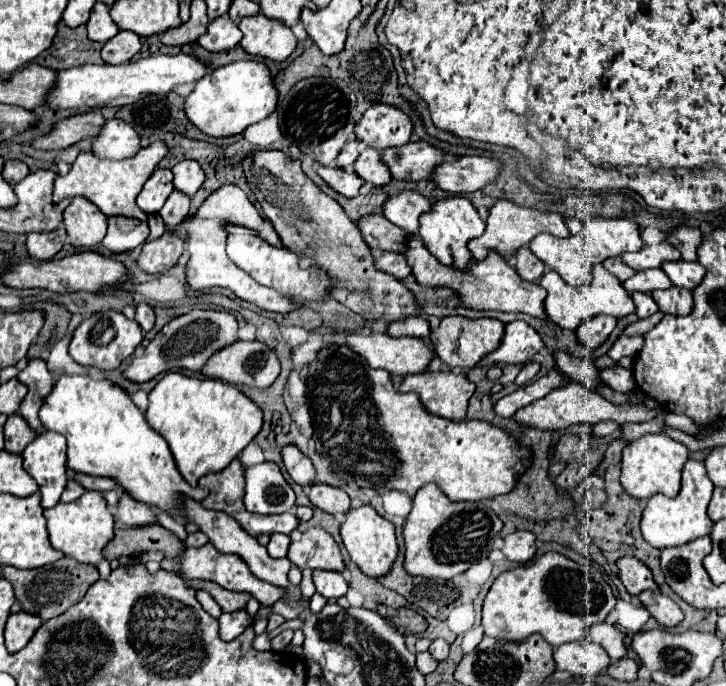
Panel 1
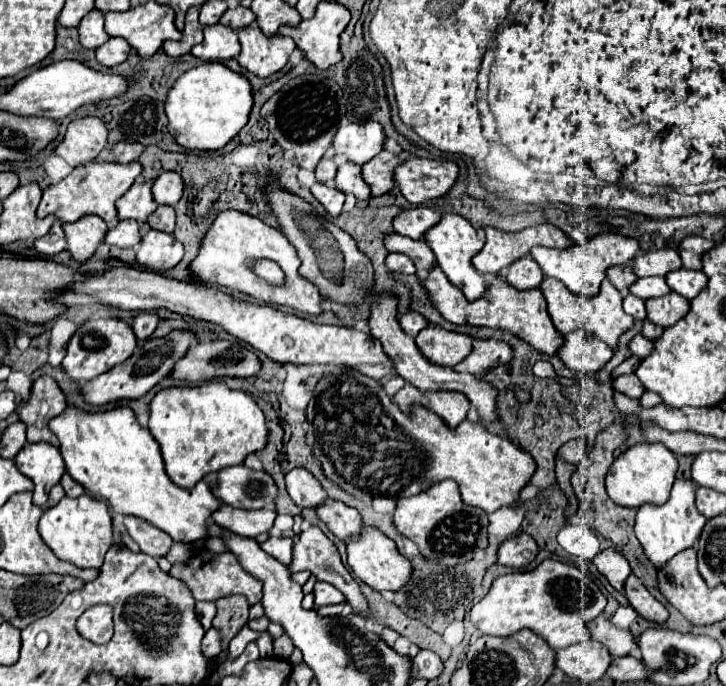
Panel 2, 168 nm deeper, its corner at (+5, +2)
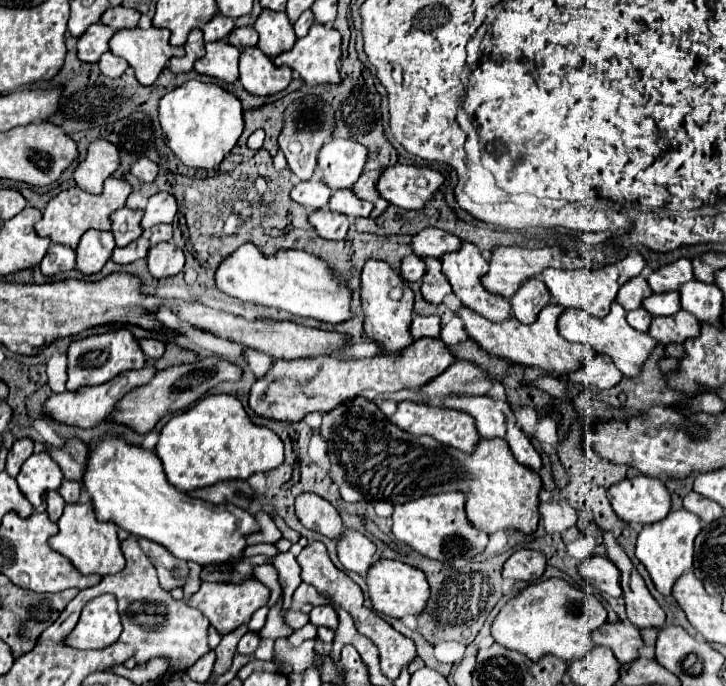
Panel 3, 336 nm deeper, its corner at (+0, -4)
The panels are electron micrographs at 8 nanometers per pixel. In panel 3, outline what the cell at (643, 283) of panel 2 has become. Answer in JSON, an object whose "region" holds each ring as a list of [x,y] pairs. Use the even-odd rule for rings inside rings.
{"region":[[[666,292],[666,294],[652,294],[642,304],[652,316],[674,316],[674,312],[680,310],[680,296],[678,292]]]}

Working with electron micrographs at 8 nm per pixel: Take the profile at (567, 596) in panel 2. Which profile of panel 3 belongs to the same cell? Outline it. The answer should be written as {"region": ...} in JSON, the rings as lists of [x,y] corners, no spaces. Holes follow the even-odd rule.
{"region":[[[550,578],[546,582],[526,586],[516,598],[510,600],[494,620],[492,636],[504,648],[522,652],[534,662],[546,654],[554,654],[564,662],[572,662],[590,652],[590,634],[604,622],[606,610],[594,596],[586,596],[560,578]]]}

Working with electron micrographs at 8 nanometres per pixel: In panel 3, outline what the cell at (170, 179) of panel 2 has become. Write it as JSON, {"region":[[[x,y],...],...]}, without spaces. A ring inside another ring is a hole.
{"region":[[[158,192],[148,200],[148,206],[142,216],[142,230],[148,230],[156,224],[170,224],[176,216],[176,200],[168,192]]]}

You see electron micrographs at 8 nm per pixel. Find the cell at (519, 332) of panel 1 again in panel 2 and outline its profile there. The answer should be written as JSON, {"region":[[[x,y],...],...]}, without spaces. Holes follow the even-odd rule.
{"region":[[[485,338],[475,340],[471,354],[455,366],[457,372],[469,372],[473,376],[483,376],[491,368],[499,364],[509,364],[513,358],[511,344],[497,340],[497,338]]]}

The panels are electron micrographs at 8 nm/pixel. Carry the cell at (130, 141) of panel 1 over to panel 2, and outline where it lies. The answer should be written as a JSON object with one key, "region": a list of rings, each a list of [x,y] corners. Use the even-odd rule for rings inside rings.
{"region":[[[115,142],[111,152],[113,152],[117,162],[129,164],[129,162],[133,162],[133,160],[137,160],[141,156],[143,146],[139,142]]]}

